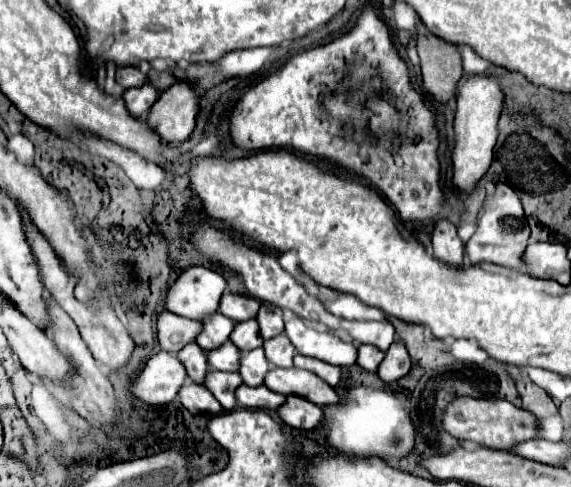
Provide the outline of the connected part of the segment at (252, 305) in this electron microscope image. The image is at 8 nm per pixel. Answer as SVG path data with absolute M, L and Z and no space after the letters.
M226 292L220 300L220 312L234 322L256 318L258 308L260 308L260 302L250 296L238 296L238 294Z

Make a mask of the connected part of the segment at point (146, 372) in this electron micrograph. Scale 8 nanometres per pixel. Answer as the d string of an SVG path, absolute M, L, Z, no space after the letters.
M158 352L146 362L134 380L132 392L146 404L168 404L178 396L182 384L186 384L186 378L186 368L182 368L176 356Z

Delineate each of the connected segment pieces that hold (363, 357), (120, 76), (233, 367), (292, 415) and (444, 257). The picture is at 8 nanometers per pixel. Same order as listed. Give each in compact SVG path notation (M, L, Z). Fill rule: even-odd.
M366 344L358 346L358 366L362 366L364 370L376 372L378 366L382 364L382 360L384 360L384 352L382 350L378 350L374 346L366 346Z
M118 66L116 68L116 82L122 88L134 88L134 86L142 86L146 82L146 74L142 74L138 68L134 66Z
M228 340L220 348L208 352L208 362L214 370L224 370L224 372L236 372L240 368L240 350Z
M288 396L286 404L278 408L278 414L288 426L304 428L304 430L318 428L324 422L322 408L300 396Z
M442 218L434 224L432 230L432 246L434 246L434 256L446 264L452 266L462 266L462 254L464 254L464 242L456 234L456 226Z

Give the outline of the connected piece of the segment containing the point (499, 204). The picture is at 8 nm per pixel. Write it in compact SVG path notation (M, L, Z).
M498 182L494 196L484 202L482 212L478 214L478 230L466 242L466 252L468 252L470 262L472 264L492 262L492 264L500 264L506 268L522 266L522 252L530 236L530 228L524 226L522 218L524 218L524 210L518 200L518 194L508 184Z

